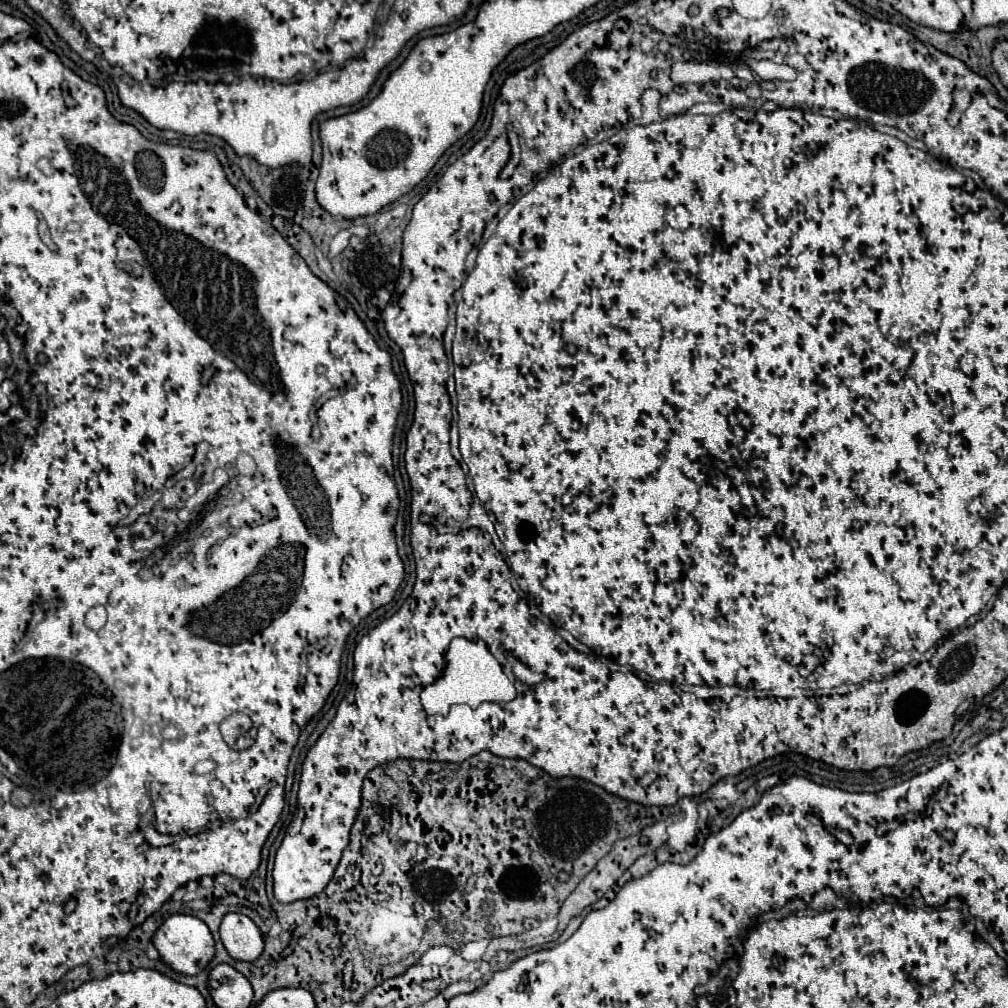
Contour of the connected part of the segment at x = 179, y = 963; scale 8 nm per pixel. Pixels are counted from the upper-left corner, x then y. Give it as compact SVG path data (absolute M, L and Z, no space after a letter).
M173 913L153 935L153 945L157 947L161 959L171 969L175 969L183 975L197 975L199 971L203 971L209 965L209 961L215 955L215 941L211 937L211 931L205 925L205 921L201 921L195 915L185 915L185 913Z

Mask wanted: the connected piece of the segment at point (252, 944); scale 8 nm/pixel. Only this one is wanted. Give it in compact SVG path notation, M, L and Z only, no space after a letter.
M241 913L225 915L219 933L227 953L233 959L255 961L263 953L263 935L247 915Z

